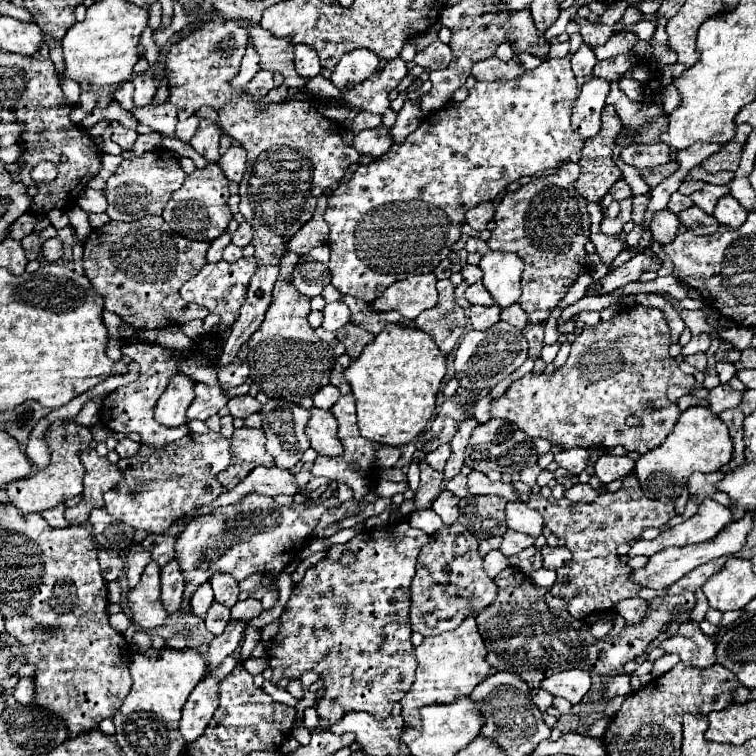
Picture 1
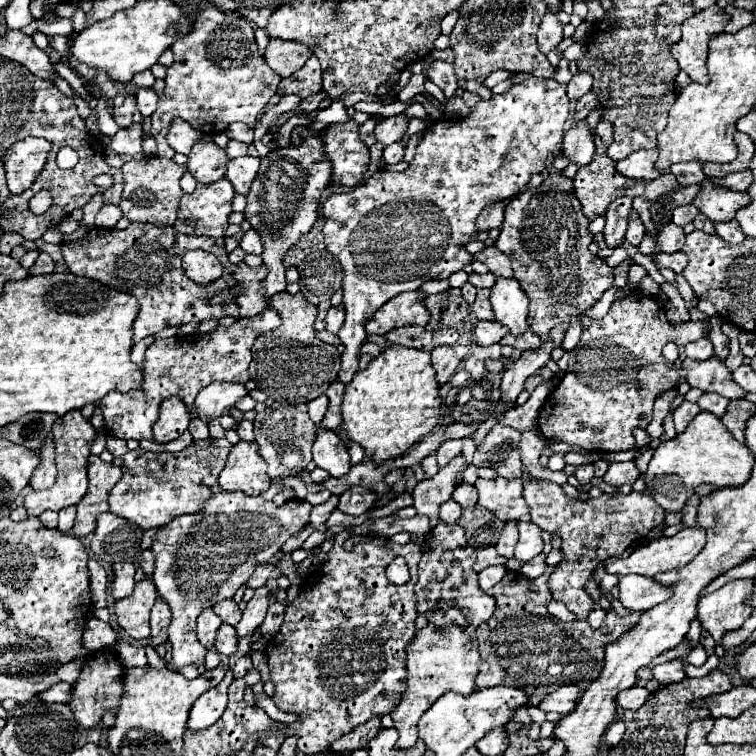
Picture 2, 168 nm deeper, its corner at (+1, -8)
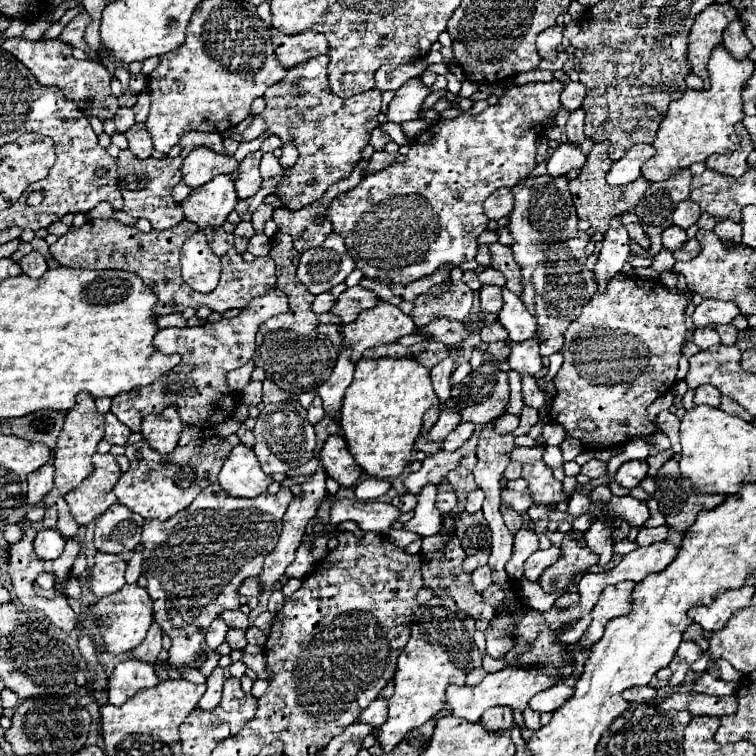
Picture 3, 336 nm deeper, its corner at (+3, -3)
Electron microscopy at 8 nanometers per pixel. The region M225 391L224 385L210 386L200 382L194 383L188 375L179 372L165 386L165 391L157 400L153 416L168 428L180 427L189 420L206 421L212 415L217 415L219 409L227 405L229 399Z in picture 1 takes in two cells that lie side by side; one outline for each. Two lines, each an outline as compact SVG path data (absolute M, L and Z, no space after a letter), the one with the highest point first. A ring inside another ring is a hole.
M183 372L171 378L153 410L155 419L168 428L186 424L187 409L195 397L194 386L193 380Z
M195 383L195 397L187 409L187 420L206 421L212 415L217 415L219 409L227 405L226 387L210 386L205 383Z

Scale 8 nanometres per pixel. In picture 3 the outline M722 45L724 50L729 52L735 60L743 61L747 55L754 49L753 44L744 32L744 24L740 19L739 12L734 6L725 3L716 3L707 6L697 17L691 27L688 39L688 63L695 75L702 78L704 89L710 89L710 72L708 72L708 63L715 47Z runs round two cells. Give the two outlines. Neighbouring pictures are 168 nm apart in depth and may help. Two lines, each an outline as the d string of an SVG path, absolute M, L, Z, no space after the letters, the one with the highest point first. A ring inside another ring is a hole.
M716 3L707 6L691 27L688 39L688 63L695 75L702 78L704 89L710 89L708 63L715 47L722 45L722 34L731 22L740 19L734 6Z
M742 19L731 22L723 32L722 46L735 60L743 61L748 58L747 55L754 49L754 46L745 36Z

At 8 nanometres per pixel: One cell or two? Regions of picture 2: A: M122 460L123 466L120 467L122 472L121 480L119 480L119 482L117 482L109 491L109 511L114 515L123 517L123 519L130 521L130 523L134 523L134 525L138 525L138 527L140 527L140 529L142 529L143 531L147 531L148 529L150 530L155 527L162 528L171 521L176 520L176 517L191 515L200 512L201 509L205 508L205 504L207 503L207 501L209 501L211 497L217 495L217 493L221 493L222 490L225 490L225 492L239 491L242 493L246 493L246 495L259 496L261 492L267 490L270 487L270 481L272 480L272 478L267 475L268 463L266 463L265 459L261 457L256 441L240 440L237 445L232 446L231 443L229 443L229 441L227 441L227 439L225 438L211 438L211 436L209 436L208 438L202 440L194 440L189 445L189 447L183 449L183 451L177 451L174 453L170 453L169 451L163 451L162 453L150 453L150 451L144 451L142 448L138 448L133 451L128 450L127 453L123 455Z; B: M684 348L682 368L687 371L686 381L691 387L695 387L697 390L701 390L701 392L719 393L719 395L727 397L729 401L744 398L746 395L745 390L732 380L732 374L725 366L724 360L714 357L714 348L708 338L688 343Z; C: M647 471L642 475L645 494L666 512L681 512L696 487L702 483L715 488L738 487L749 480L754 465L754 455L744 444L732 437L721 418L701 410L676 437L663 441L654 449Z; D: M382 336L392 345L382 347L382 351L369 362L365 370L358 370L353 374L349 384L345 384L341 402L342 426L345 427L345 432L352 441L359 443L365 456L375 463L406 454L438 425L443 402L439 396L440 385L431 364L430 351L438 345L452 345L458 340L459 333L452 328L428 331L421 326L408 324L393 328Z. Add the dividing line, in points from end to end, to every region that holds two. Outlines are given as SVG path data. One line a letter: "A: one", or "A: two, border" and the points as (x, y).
A: two, border (232, 446), (217, 478), (218, 485), (222, 489)
B: two, border (682, 357), (693, 359), (713, 357)
C: one
D: two, border (392, 344), (397, 343), (429, 351)

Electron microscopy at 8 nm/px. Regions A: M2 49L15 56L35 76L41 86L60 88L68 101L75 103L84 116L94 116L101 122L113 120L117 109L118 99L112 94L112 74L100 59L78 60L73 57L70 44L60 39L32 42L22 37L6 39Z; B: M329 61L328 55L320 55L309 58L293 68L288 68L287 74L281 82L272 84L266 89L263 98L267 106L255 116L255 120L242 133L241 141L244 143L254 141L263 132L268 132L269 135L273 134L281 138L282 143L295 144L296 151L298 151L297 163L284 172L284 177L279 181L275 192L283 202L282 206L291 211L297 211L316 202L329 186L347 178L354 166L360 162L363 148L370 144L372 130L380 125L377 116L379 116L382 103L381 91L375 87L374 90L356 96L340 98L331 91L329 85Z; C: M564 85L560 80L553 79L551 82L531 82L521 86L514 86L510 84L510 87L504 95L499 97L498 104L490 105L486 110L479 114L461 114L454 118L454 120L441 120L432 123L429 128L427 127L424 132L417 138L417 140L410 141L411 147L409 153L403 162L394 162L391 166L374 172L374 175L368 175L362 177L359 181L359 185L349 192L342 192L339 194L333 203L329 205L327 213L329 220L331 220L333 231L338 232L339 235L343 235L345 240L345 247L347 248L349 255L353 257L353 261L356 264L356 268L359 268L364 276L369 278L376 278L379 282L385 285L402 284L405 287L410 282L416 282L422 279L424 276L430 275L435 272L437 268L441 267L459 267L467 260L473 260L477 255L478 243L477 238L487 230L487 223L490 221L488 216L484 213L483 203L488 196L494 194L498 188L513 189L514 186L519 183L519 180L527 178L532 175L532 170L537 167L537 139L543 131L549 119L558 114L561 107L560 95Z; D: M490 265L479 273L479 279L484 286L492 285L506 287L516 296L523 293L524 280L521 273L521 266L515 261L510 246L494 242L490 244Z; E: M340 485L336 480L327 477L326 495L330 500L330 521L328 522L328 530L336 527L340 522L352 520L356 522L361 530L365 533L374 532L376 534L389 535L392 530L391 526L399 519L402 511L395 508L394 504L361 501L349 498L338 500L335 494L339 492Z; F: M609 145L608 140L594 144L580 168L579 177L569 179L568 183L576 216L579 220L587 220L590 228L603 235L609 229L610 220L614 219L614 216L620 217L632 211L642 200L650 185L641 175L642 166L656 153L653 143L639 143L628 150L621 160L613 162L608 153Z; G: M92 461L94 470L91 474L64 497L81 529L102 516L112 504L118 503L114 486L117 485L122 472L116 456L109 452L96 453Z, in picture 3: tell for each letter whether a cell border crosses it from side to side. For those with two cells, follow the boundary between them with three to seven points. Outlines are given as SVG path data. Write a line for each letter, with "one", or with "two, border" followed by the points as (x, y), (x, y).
A: one
B: one
C: one
D: two, border (489, 266), (494, 267), (504, 277), (505, 286)
E: one
F: two, border (613, 162), (605, 175), (606, 180), (611, 185), (625, 184), (637, 177), (641, 177)
G: one

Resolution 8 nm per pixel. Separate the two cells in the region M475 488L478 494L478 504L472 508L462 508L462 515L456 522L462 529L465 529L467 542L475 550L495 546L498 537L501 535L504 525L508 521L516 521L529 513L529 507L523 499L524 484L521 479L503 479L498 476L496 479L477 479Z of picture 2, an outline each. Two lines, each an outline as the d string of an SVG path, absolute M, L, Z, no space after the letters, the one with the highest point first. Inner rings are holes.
M477 479L475 488L478 504L493 513L501 521L516 521L529 513L529 507L523 499L524 484L521 479Z
M476 504L472 508L462 508L462 515L456 524L465 529L469 545L481 550L497 544L506 521L497 519L488 509Z

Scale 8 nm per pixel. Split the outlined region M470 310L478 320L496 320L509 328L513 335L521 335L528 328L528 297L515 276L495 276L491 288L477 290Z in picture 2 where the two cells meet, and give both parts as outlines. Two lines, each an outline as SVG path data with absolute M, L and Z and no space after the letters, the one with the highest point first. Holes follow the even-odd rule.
M495 276L489 300L495 320L509 328L513 335L521 335L528 328L528 297L515 276Z
M482 288L477 290L476 295L476 299L473 305L470 306L470 310L472 310L474 315L477 316L478 320L495 320L492 305L489 300L490 288Z

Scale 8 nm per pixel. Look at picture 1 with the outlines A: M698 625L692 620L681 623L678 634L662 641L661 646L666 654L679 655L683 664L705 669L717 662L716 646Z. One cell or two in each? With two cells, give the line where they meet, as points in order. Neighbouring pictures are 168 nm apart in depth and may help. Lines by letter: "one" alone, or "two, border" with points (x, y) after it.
A: one

